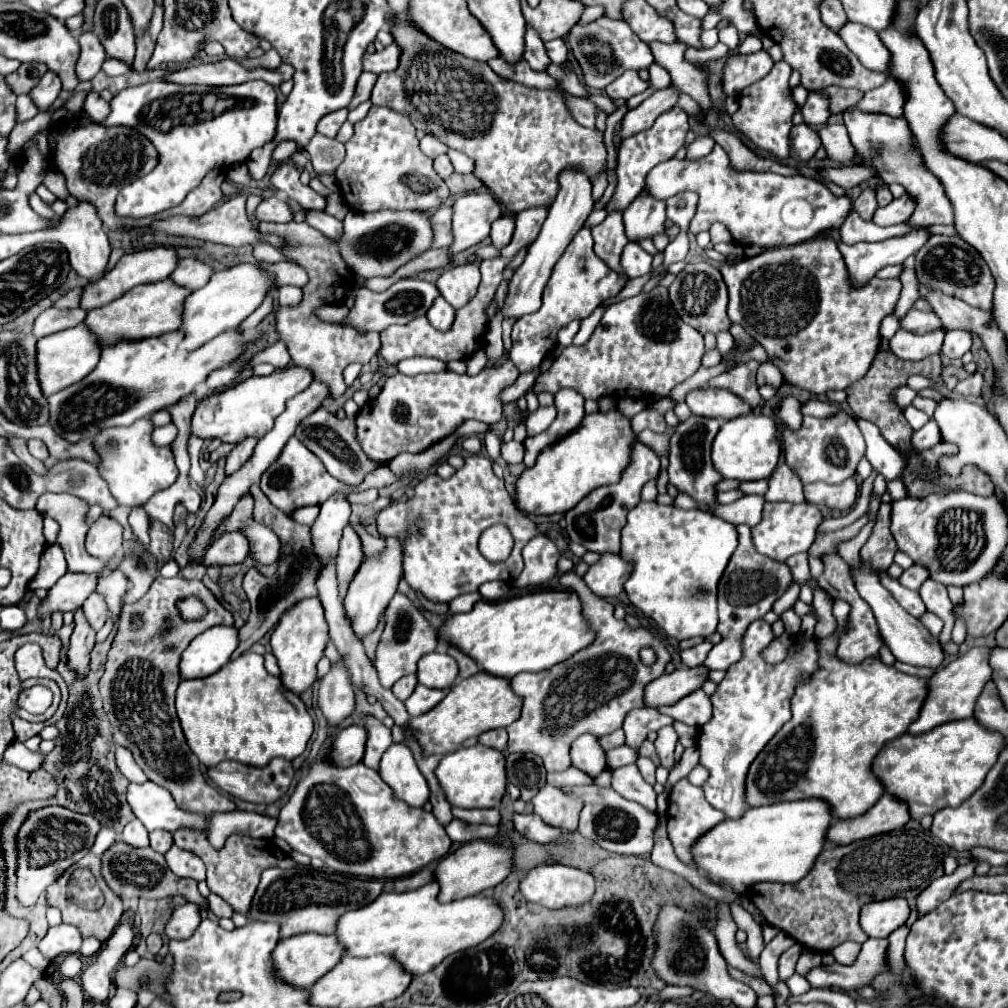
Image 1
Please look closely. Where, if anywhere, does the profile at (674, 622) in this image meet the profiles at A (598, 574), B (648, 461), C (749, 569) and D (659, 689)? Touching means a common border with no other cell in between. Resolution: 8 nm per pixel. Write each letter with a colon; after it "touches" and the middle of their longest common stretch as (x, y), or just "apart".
A: touches (629, 570)
B: touches (624, 525)
C: touches (722, 575)
D: apart

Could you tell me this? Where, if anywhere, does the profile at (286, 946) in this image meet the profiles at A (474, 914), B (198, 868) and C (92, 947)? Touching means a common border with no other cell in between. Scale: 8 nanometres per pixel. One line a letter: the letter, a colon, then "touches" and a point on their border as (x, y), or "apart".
A: touches (338, 943)
B: apart
C: apart

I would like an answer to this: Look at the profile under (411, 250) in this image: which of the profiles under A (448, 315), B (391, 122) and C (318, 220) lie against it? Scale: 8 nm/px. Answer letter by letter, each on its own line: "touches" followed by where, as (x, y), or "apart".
A: apart
B: touches (390, 210)
C: touches (342, 231)

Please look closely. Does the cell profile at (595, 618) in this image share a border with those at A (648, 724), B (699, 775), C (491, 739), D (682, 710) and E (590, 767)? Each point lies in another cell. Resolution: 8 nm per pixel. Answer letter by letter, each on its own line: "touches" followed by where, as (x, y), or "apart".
A: touches (628, 711)
B: apart
C: touches (507, 739)
D: apart
E: touches (574, 740)

